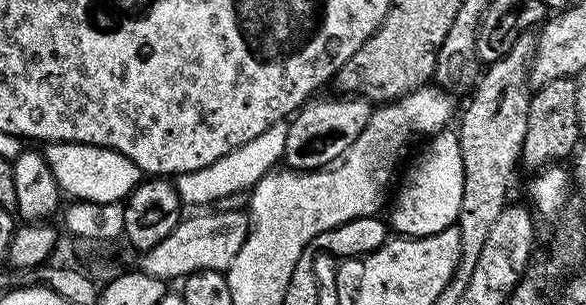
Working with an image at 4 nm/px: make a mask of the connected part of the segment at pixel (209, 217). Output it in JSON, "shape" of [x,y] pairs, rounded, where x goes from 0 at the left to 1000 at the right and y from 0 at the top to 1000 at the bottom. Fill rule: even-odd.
{"shape":[[[415,685],[410,689],[375,689],[370,702],[334,695],[329,698],[334,702],[329,715],[309,711],[307,731],[297,748],[297,761],[290,761],[290,774],[283,774],[283,787],[263,800],[263,813],[237,836],[237,885],[282,918],[312,918],[321,902],[346,885],[387,892],[399,839],[406,839],[406,813],[413,813],[413,800],[423,784],[427,715]]]}

